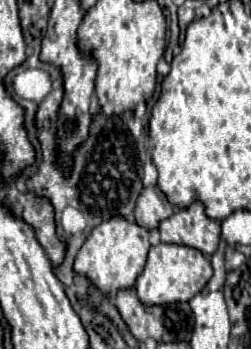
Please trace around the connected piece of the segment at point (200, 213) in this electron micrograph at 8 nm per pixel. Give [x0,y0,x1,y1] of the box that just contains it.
[159,201,221,255]

